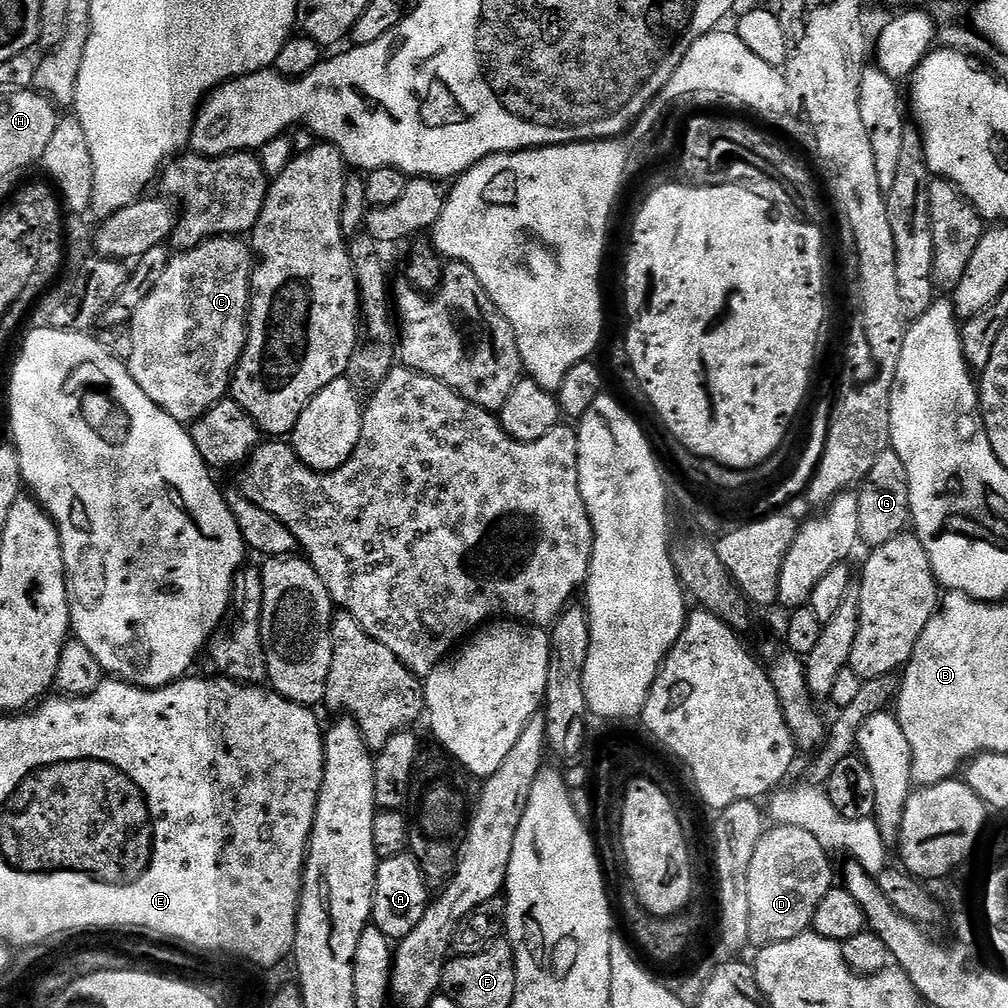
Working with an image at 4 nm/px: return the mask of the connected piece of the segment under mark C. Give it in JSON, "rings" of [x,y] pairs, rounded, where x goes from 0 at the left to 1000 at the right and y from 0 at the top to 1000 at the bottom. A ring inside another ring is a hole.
{"rings":[[[230,232],[212,234],[191,246],[176,249],[129,318],[133,348],[125,359],[127,369],[147,393],[177,418],[195,418],[227,392],[234,360],[242,350],[246,338],[252,251],[238,238],[241,237]]]}

